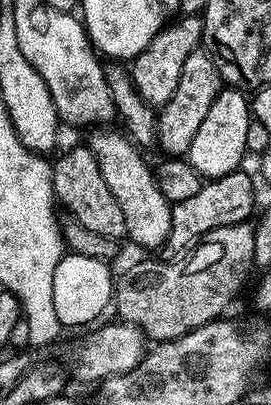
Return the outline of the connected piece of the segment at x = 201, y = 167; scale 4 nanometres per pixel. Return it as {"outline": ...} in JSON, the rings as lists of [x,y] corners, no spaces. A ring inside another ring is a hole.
{"outline":[[[222,87],[211,103],[211,111],[207,111],[207,119],[203,119],[199,131],[195,131],[195,139],[191,139],[191,147],[187,154],[191,167],[195,167],[201,178],[222,177],[242,168],[241,160],[247,157],[245,144],[250,120],[250,98],[242,90]]]}

